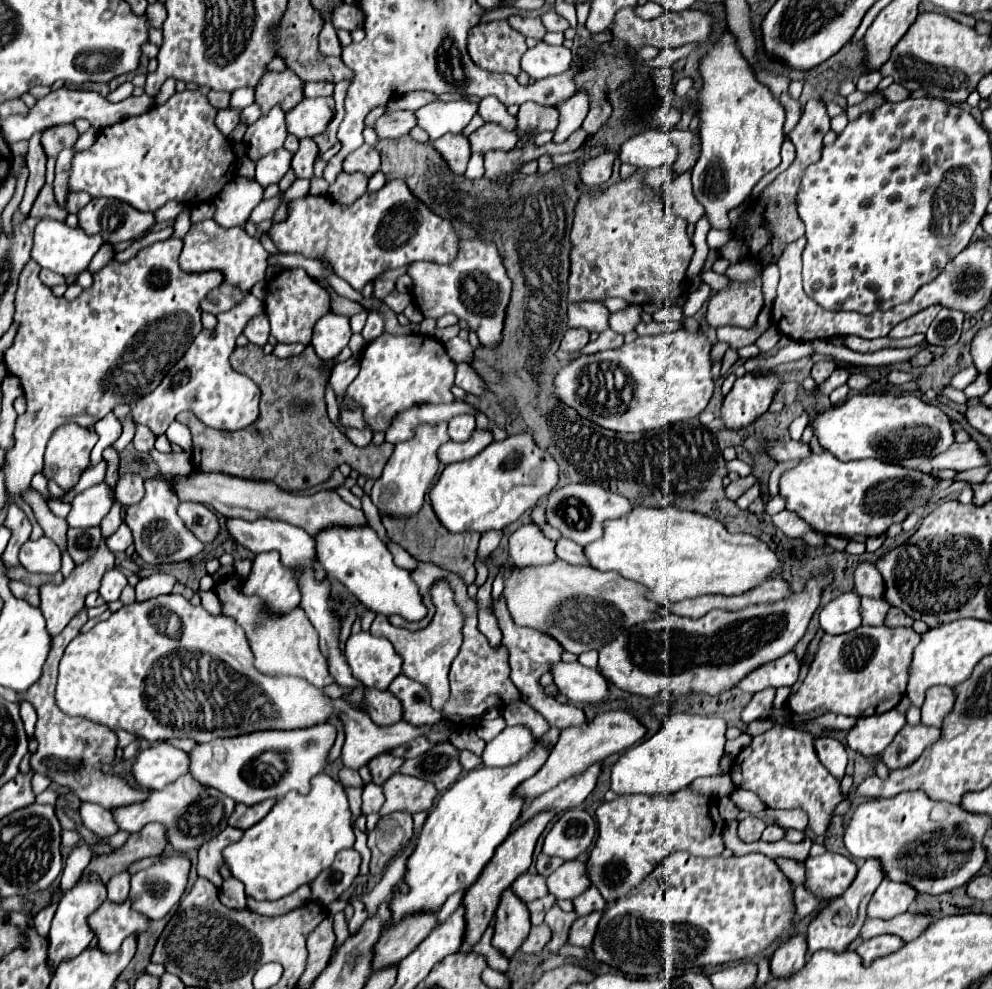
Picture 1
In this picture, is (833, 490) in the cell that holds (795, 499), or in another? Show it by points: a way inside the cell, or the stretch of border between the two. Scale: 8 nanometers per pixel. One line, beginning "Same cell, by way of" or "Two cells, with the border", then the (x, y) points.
Same cell, by way of (813, 491)

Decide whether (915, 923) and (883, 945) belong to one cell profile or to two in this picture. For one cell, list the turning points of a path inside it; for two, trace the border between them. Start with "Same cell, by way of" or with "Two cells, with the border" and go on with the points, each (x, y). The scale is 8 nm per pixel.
Two cells, with the border (863, 941), (871, 940), (872, 938), (881, 935), (894, 935), (899, 936), (905, 943)

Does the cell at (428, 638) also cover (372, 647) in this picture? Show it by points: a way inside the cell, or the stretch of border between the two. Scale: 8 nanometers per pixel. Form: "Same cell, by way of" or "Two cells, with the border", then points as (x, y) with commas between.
Two cells, with the border (370, 631), (372, 636), (388, 639), (392, 643), (396, 654), (402, 659), (401, 673)

